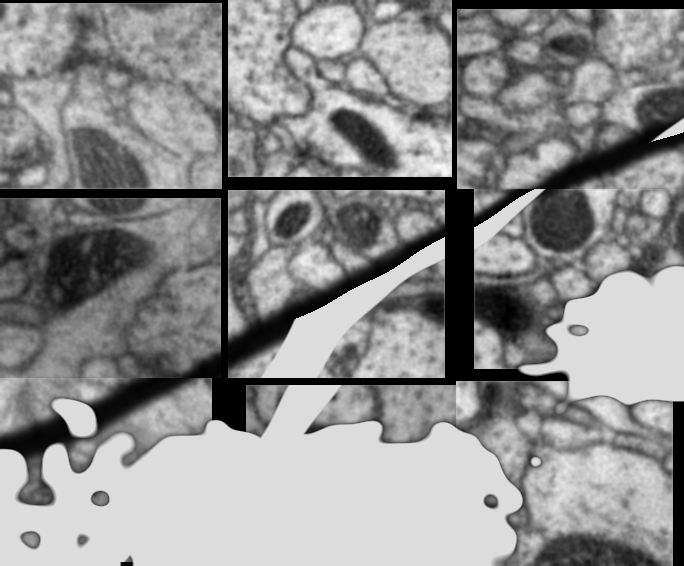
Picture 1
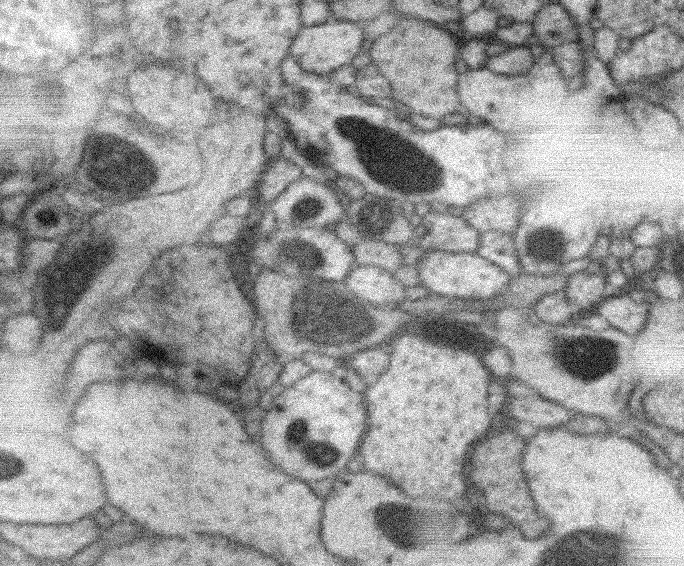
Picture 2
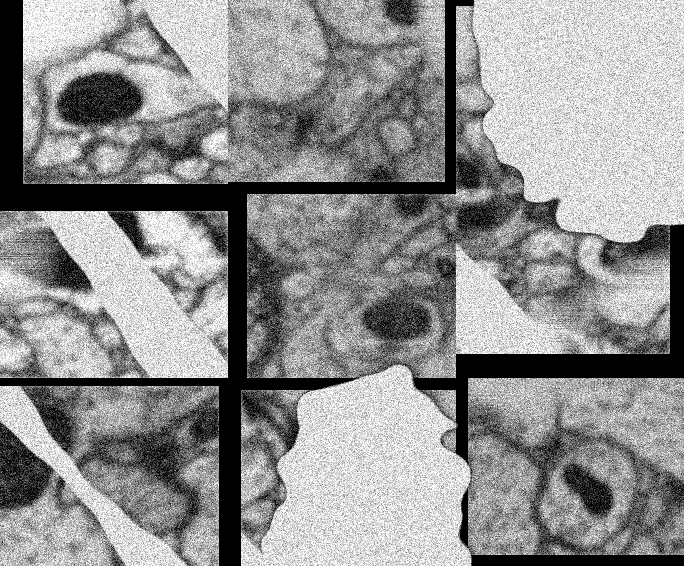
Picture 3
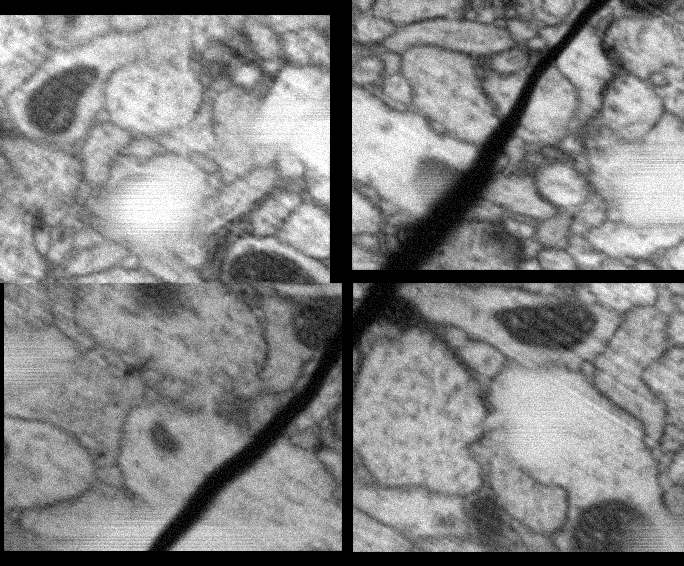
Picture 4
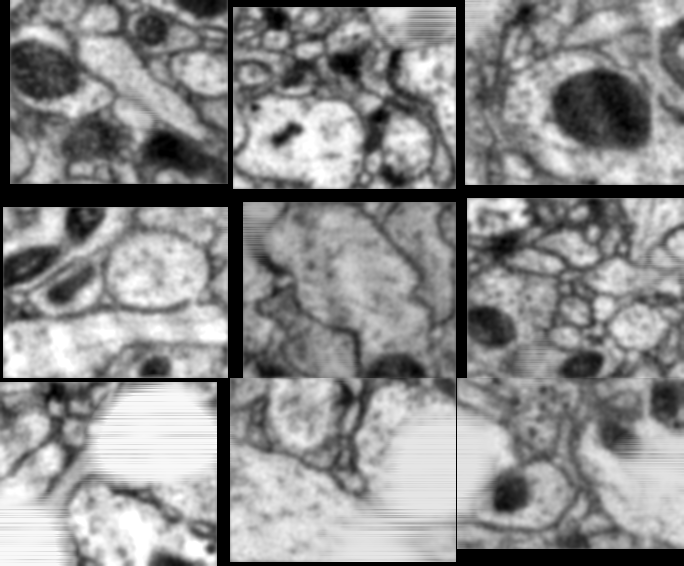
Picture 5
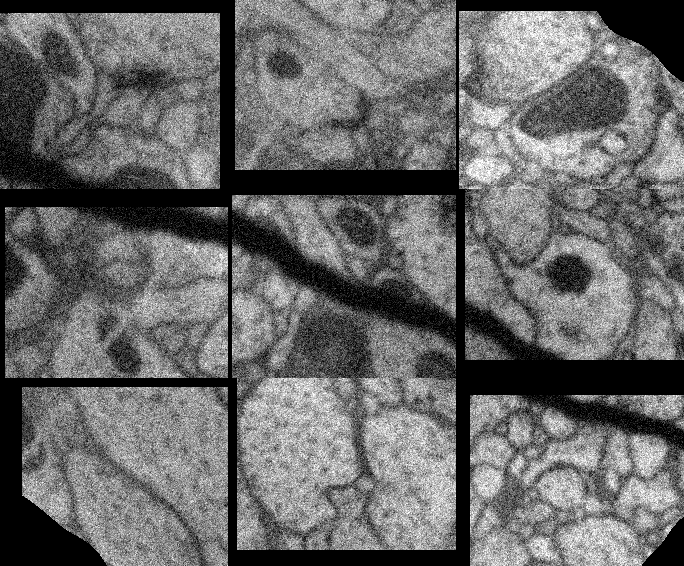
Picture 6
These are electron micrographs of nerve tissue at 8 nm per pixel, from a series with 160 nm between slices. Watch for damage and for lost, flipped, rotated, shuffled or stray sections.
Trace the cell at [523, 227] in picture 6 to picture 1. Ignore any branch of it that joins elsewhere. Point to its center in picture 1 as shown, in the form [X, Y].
[417, 57]

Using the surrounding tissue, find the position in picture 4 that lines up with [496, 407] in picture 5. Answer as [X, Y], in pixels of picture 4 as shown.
[53, 416]

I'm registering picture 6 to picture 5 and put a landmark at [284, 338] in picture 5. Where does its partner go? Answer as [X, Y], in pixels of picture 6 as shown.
[331, 525]

